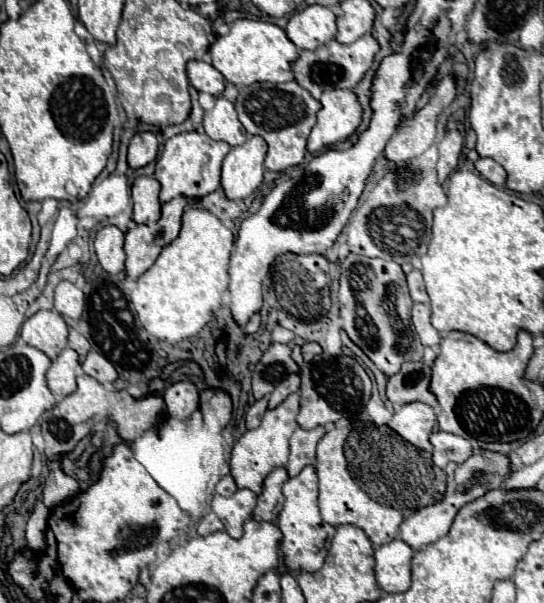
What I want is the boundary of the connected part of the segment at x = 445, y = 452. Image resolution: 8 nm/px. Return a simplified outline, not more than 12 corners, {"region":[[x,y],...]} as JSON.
{"region":[[431,434],[433,464],[463,464],[473,456],[471,442],[457,434]]}

